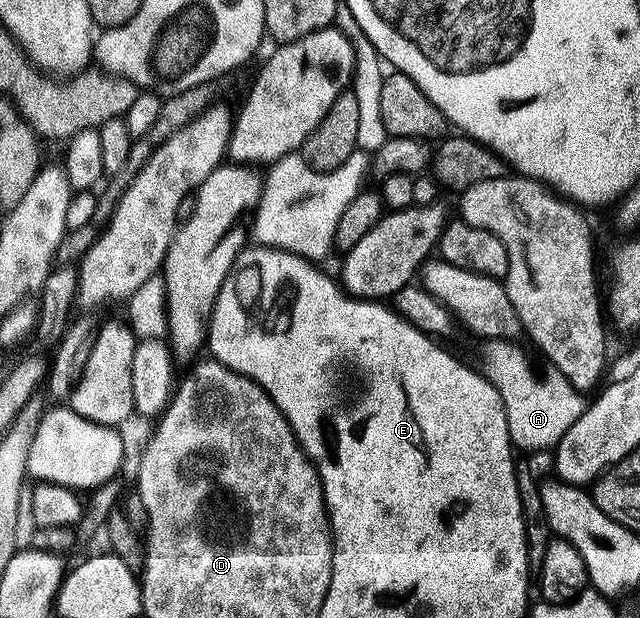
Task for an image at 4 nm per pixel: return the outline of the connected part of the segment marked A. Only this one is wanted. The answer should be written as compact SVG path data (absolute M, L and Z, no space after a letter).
M491 341L486 344L487 360L481 366L482 374L501 393L501 401L505 405L505 413L509 421L509 433L512 444L520 452L523 451L543 451L546 447L550 449L558 448L560 441L581 421L581 417L587 412L589 403L584 392L577 390L566 377L558 373L551 373L548 379L538 379L535 376L535 367L531 364L531 359L516 344L511 341Z

